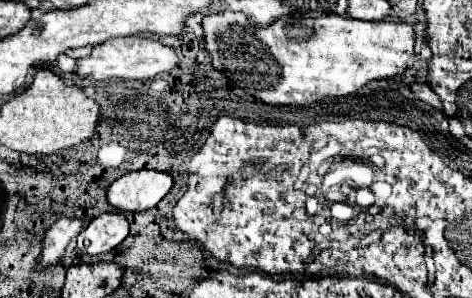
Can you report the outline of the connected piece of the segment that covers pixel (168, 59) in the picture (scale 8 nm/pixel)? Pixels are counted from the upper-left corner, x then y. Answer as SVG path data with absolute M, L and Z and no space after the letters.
M129 36L129 38L111 38L93 48L87 58L77 60L77 74L81 78L93 76L95 80L149 80L161 72L167 72L177 66L177 52L171 46L161 44L159 40Z

